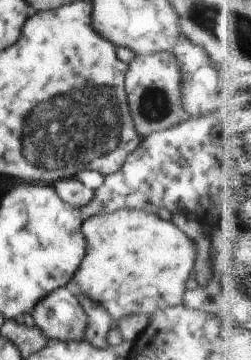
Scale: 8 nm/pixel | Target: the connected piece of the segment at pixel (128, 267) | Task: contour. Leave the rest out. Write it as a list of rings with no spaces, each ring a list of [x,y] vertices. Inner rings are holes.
[[[122,209],[113,213],[97,214],[96,216],[85,219],[82,222],[82,234],[84,235],[87,250],[85,257],[79,269],[75,272],[73,283],[78,285],[78,288],[90,300],[98,303],[108,310],[108,314],[114,319],[114,322],[119,321],[127,314],[147,314],[153,315],[155,312],[166,310],[170,307],[177,307],[183,303],[183,295],[187,288],[191,286],[194,273],[194,263],[196,262],[197,250],[193,240],[190,239],[185,232],[181,231],[175,224],[175,220],[162,220],[157,213],[149,213],[142,209]]]

